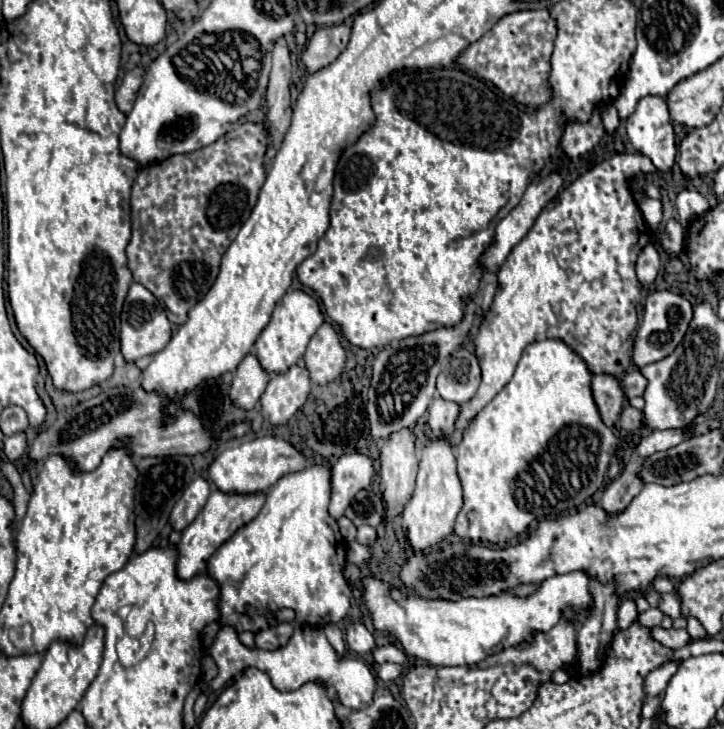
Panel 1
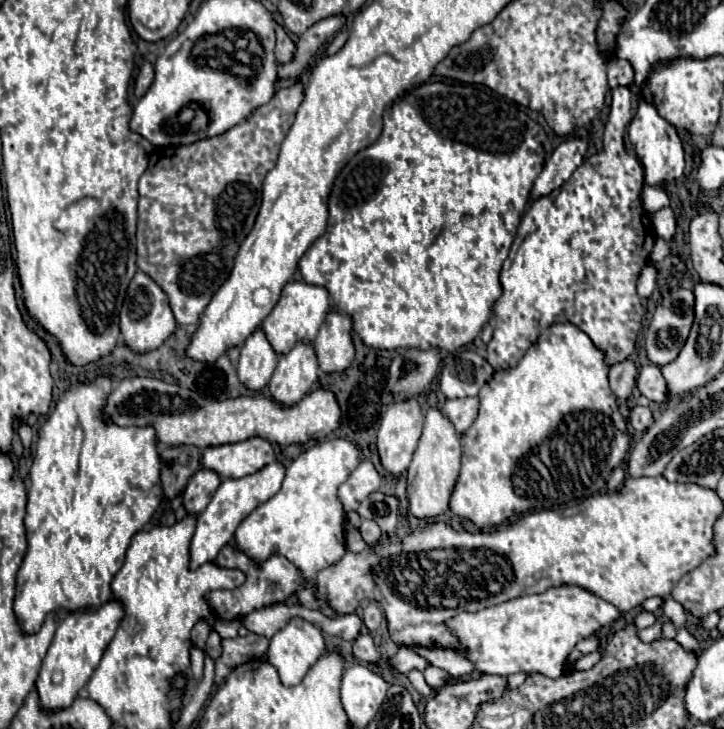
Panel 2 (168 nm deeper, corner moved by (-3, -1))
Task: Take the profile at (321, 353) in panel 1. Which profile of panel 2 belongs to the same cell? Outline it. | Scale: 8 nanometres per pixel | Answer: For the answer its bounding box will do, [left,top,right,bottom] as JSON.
[313,311,355,373]

